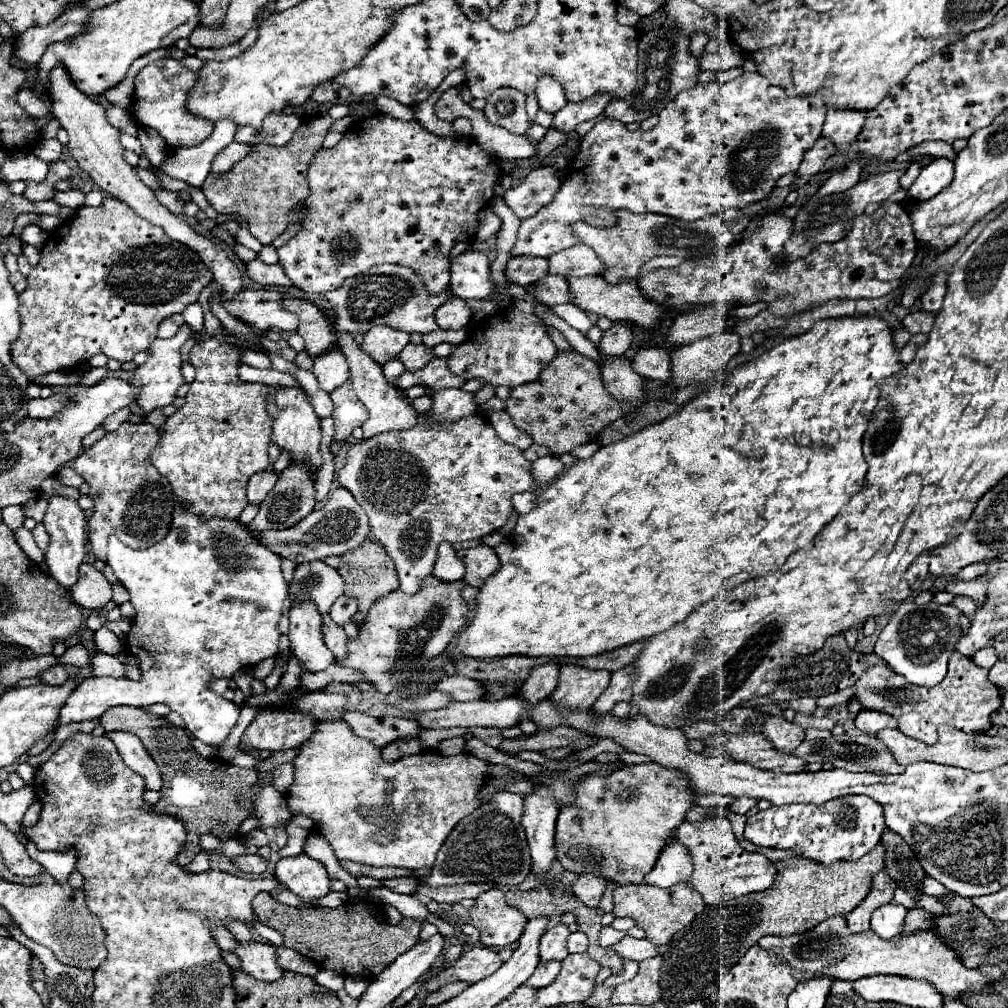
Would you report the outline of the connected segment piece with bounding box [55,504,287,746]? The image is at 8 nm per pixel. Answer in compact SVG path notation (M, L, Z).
M179 504L173 514L173 524L163 542L147 550L123 546L111 536L107 546L107 564L117 574L119 582L129 590L131 604L137 610L131 632L127 634L127 648L139 660L141 682L123 678L87 678L63 702L55 728L101 716L111 706L149 706L167 704L175 710L189 732L211 746L219 746L239 718L239 708L223 700L207 688L211 678L231 678L241 668L259 664L265 658L279 654L277 622L281 618L283 602L287 598L287 582L281 572L281 558L261 546L243 524L237 520L199 520L195 514L183 510Z

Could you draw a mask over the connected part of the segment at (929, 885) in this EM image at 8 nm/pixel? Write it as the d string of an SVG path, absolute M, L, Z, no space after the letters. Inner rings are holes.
M927 876L925 878L925 882L923 882L923 888L921 888L923 892L927 892L929 896L935 896L935 898L949 898L953 892L949 892L949 890L945 890L943 888L943 884L939 884L937 880L933 880L931 876Z

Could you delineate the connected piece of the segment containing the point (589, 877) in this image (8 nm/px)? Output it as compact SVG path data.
M585 874L585 876L579 876L575 886L571 886L571 892L583 902L587 904L589 908L597 908L599 906L599 900L605 892L607 884L599 878L599 876L593 876L593 874Z

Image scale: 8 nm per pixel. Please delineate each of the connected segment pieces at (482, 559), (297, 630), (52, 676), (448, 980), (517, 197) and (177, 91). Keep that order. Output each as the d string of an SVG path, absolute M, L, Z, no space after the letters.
M485 544L459 550L457 556L465 564L465 578L463 580L475 588L479 588L479 584L483 584L491 576L491 572L497 572L497 568L499 568L497 554L493 552L493 548L489 548Z
M301 602L289 612L289 642L291 654L307 672L325 670L335 662L335 656L325 646L321 636L321 616L313 602Z
M55 666L55 668L49 668L47 672L43 672L39 678L41 678L45 684L61 686L69 676L67 676L67 672L65 672L65 668L63 668L63 666Z
M487 946L469 948L467 952L463 952L463 956L459 960L455 960L451 964L451 968L443 970L441 974L433 976L427 982L427 992L439 992L447 984L453 984L459 980L467 982L467 984L475 984L475 982L491 976L501 966L503 966L503 960L499 958L499 954L495 950L491 950Z
M539 166L517 188L505 192L505 202L521 220L525 220L529 216L535 216L539 208L547 206L553 200L559 186L559 168Z
M161 58L161 60L149 62L135 76L135 96L133 96L131 116L135 118L135 122L139 126L157 130L169 148L197 146L205 138L209 138L213 132L213 124L209 120L203 120L199 116L187 112L187 108L185 108L187 92L195 86L197 76L199 76L199 72L185 68L179 60L173 60L173 58Z

